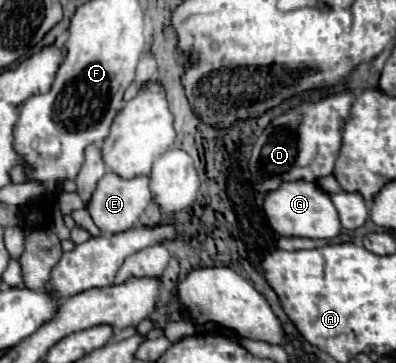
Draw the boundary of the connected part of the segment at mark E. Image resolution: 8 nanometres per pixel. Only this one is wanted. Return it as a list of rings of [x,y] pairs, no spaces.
[[[107,172],[101,178],[101,182],[97,182],[97,190],[93,192],[93,196],[87,204],[87,210],[89,210],[95,226],[103,234],[119,234],[119,232],[125,232],[137,224],[139,216],[143,214],[143,210],[147,208],[149,202],[151,202],[151,190],[149,190],[147,176],[137,176],[137,178],[125,180],[113,172]]]

